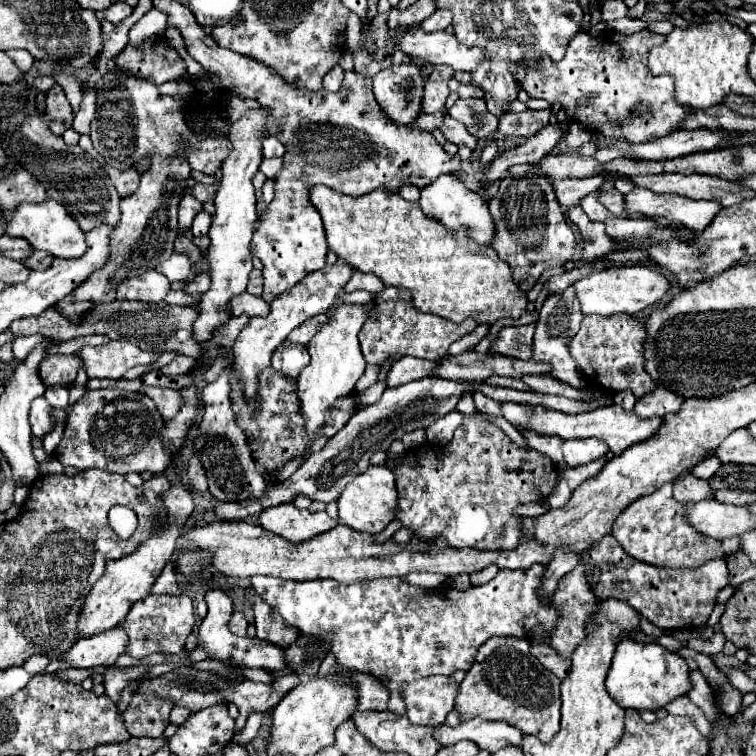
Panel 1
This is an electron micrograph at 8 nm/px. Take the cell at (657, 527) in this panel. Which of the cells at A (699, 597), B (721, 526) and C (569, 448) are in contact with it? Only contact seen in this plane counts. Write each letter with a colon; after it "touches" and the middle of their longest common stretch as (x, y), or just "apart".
A: touches (658, 564)
B: touches (694, 528)
C: apart

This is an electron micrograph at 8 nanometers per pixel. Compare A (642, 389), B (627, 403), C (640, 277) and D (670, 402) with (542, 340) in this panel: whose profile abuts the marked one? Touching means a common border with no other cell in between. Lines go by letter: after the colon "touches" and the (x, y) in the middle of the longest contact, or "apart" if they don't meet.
A: touches (573, 357)
B: apart
C: touches (577, 300)
D: apart

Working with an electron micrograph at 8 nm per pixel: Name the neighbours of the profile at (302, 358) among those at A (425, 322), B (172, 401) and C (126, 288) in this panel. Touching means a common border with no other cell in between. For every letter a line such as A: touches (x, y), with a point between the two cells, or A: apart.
A: apart
B: apart
C: apart

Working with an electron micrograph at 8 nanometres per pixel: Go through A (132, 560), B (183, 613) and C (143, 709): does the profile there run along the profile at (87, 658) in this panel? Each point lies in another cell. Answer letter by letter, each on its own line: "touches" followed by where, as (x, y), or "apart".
A: touches (98, 634)
B: touches (126, 637)
C: apart

